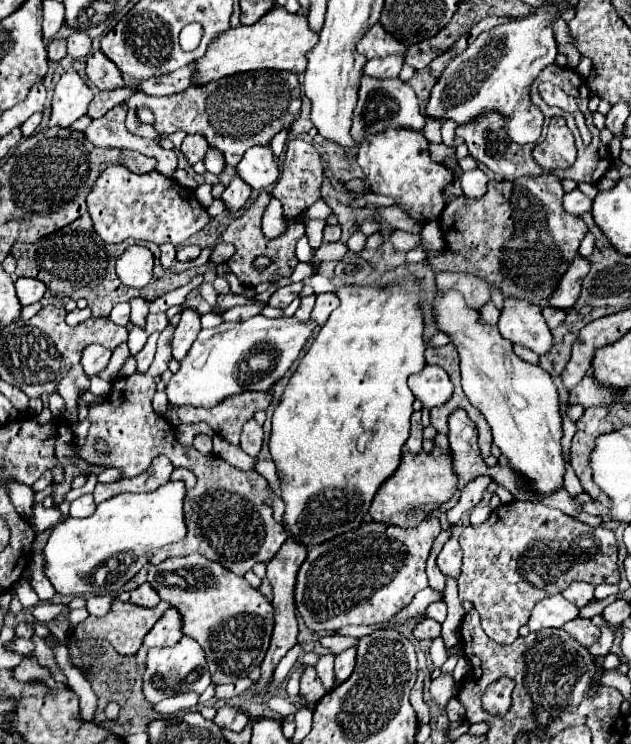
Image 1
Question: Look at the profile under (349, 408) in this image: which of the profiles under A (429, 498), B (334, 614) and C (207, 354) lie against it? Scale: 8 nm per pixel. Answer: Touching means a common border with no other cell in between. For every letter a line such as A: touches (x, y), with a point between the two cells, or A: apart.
A: touches (384, 482)
B: touches (338, 536)
C: touches (284, 391)

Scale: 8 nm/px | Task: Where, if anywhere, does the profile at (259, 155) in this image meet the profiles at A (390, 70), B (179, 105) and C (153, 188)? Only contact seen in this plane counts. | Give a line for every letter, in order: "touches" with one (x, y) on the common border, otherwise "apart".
A: apart
B: touches (247, 149)
C: apart

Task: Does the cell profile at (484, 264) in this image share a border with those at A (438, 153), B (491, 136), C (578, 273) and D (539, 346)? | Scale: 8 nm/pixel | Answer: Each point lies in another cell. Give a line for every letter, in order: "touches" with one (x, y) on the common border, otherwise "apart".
A: apart
B: touches (520, 177)
C: touches (559, 280)
D: touches (525, 300)

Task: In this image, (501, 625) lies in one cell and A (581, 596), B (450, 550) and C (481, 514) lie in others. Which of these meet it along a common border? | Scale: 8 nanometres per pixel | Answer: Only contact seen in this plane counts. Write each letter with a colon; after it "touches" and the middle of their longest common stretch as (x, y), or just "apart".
A: touches (579, 581)
B: touches (461, 559)
C: touches (483, 521)

